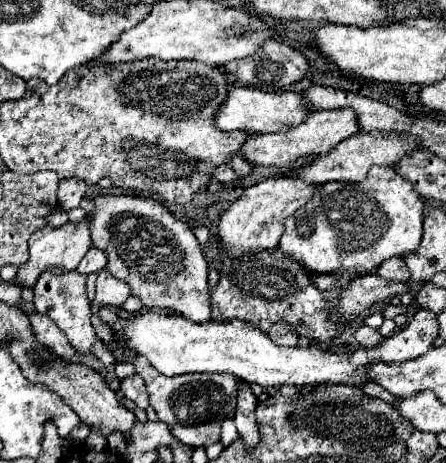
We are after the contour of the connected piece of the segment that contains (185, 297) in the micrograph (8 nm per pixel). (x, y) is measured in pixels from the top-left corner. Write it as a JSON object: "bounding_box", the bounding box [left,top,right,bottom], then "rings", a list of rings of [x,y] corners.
{"bounding_box":[91,196,211,322],"rings":[[[99,196],[91,210],[93,246],[109,254],[107,270],[127,282],[147,308],[169,308],[193,322],[207,322],[211,314],[207,260],[193,230],[173,218],[157,200],[145,196]]]}

